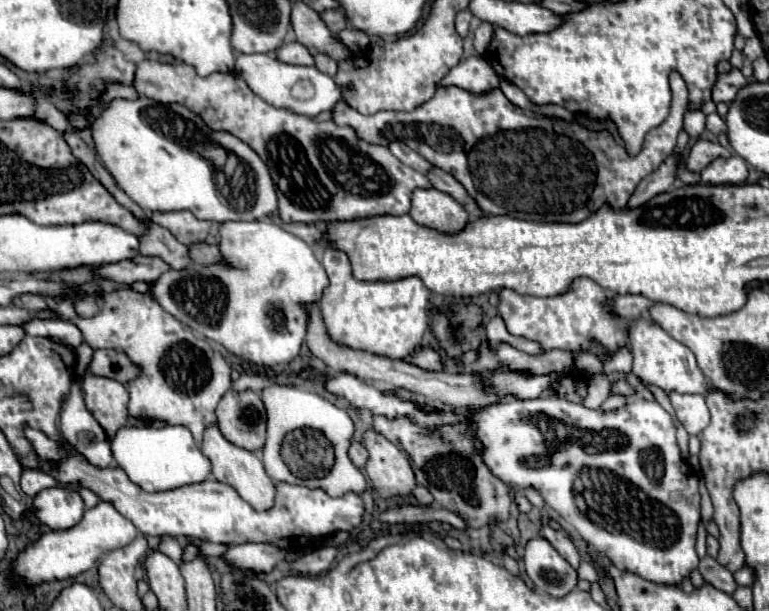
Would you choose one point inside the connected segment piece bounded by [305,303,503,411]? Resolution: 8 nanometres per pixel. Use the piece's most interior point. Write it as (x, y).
(465, 392)

